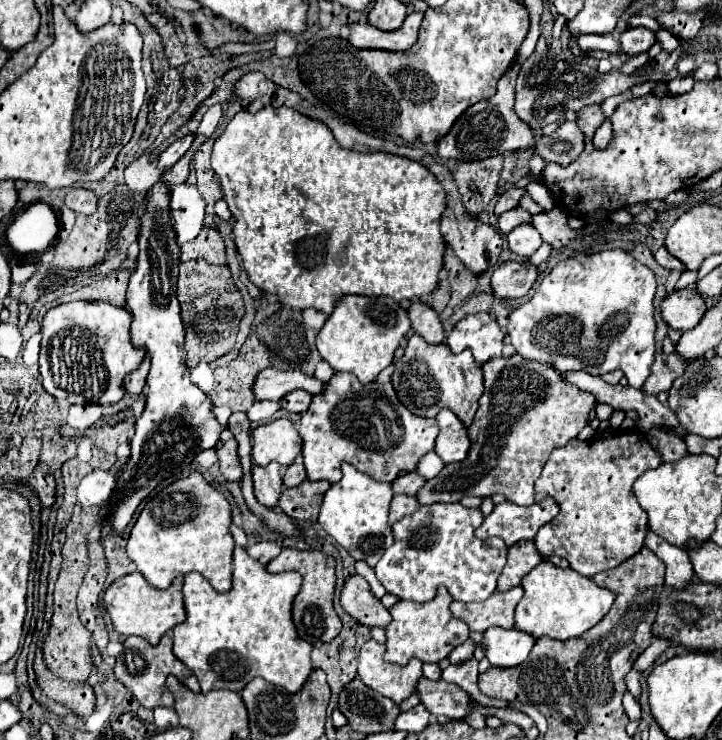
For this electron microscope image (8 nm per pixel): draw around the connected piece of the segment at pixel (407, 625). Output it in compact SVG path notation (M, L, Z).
M445 586L437 588L437 596L429 602L405 602L399 600L389 612L393 616L393 622L387 626L387 652L385 660L395 662L395 664L407 664L411 656L417 656L421 662L441 662L451 654L451 650L459 644L463 644L469 638L469 626L453 618L449 612L451 596Z

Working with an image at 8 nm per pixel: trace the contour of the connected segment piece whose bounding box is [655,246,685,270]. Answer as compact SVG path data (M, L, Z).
M661 246L657 252L655 252L655 260L663 266L663 268L669 268L669 270L685 270L685 266L667 252L665 246Z

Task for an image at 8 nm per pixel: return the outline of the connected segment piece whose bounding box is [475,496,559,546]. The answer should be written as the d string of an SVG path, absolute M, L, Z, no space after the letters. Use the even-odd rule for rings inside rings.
M551 496L531 506L517 506L507 500L497 504L495 510L489 516L485 516L483 524L475 530L475 536L499 536L505 540L507 546L513 546L519 540L533 540L537 530L551 522L557 514L559 506Z

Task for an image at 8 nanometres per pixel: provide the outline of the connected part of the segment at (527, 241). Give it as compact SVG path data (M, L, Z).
M521 224L517 228L513 228L507 236L509 240L509 248L521 256L521 258L527 258L531 256L541 244L543 244L543 238L541 234L535 230L533 224Z

